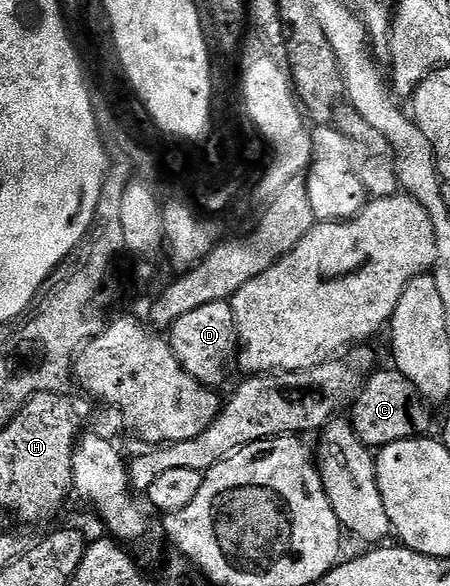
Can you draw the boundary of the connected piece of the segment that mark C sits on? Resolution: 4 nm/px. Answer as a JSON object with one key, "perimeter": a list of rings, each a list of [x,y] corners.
{"perimeter":[[[388,366],[385,372],[376,372],[367,377],[364,386],[350,405],[350,419],[354,434],[366,447],[373,450],[385,448],[387,444],[414,440],[429,435],[432,428],[432,412],[429,401],[395,367]]]}

